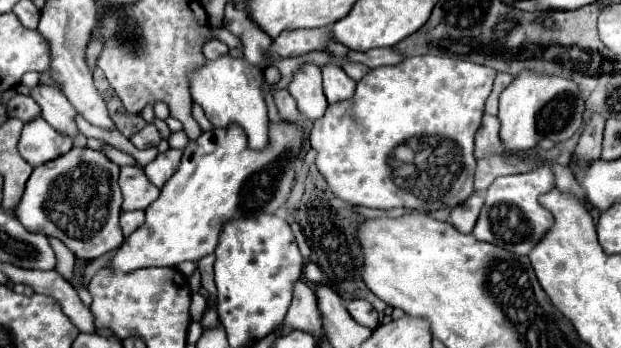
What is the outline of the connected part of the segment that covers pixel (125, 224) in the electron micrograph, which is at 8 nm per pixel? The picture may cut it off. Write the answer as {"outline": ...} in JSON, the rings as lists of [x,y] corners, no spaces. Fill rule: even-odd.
{"outline":[[[124,211],[120,215],[120,227],[124,231],[124,237],[128,237],[132,231],[136,231],[144,223],[144,211]]]}

